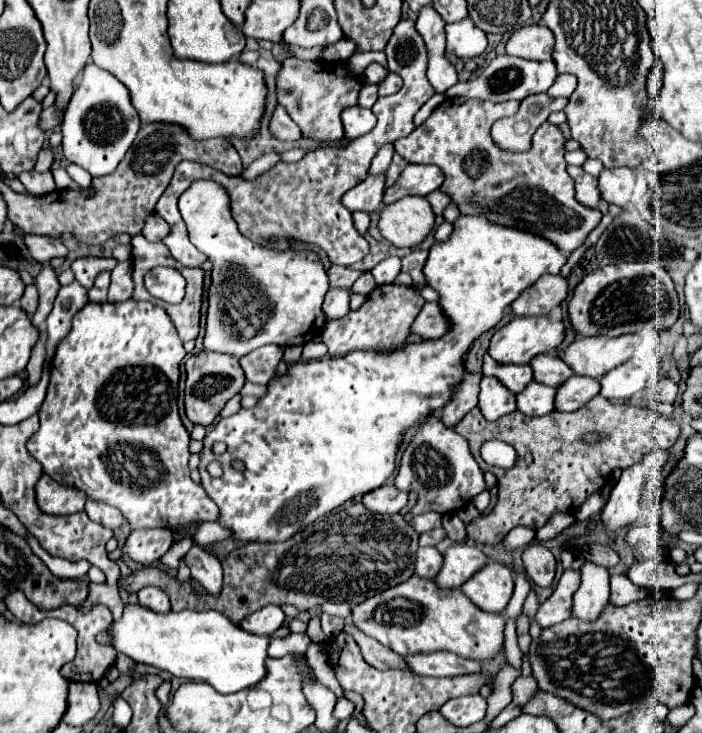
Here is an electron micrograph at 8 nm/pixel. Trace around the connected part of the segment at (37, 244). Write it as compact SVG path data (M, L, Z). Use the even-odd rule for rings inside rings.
M23 235L31 255L39 263L49 263L55 257L67 257L67 247L63 245L63 237L39 237L39 235Z

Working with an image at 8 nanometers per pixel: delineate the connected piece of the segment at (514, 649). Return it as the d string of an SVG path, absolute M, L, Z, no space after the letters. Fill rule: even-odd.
M507 619L504 636L504 656L506 661L513 665L513 667L521 669L522 653L518 646L517 637L515 637L515 621L513 621L513 619Z

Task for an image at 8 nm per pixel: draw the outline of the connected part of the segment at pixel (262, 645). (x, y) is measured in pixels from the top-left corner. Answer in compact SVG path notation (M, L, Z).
M127 603L123 615L107 627L109 645L115 651L171 673L179 679L205 681L219 693L235 693L253 687L265 677L265 659L269 637L251 635L233 625L219 611L169 611L155 613L141 603Z

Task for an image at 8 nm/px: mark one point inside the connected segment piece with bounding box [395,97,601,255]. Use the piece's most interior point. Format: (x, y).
(479, 177)

